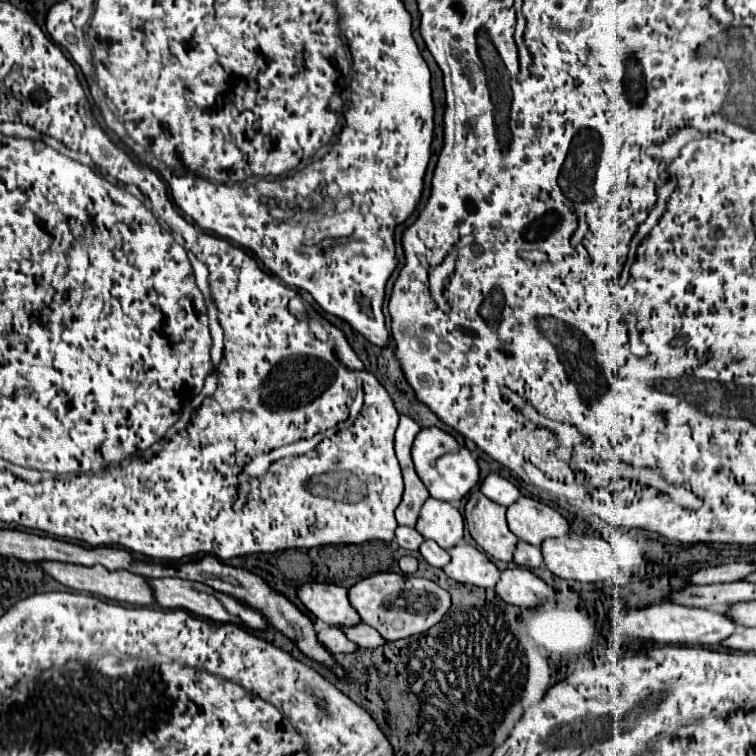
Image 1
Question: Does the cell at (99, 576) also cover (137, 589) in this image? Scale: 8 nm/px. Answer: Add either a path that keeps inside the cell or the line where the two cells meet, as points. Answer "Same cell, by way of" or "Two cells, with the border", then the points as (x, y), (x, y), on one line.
Same cell, by way of (129, 589)

